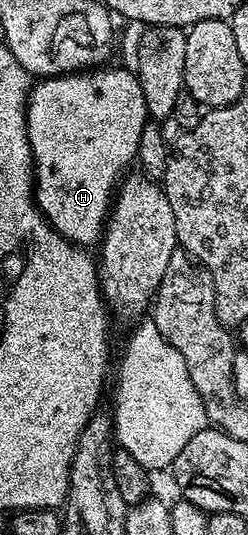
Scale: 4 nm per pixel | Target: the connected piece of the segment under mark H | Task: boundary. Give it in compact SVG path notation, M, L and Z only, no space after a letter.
M109 68L42 78L30 89L25 104L27 140L33 153L33 197L50 226L82 248L96 247L100 243L115 191L126 177L125 169L134 165L139 136L150 121L147 100L143 100L143 88L136 73L132 69L105 69Z

